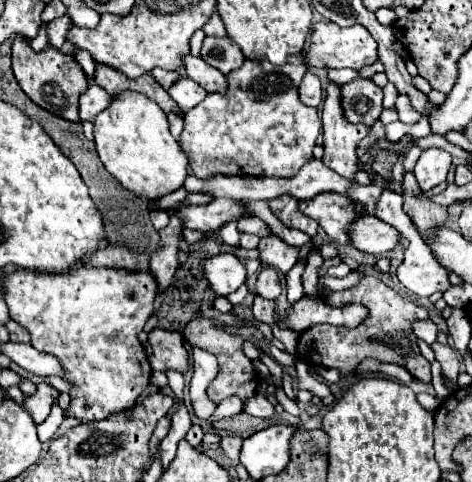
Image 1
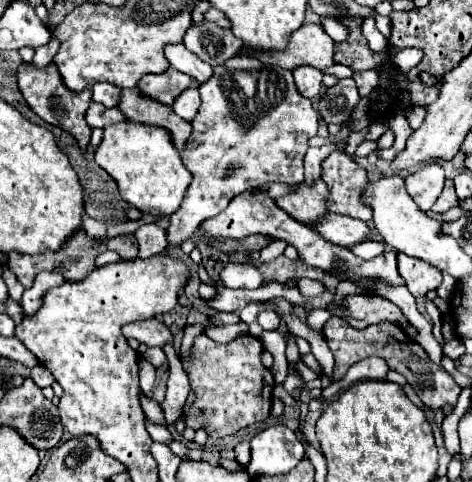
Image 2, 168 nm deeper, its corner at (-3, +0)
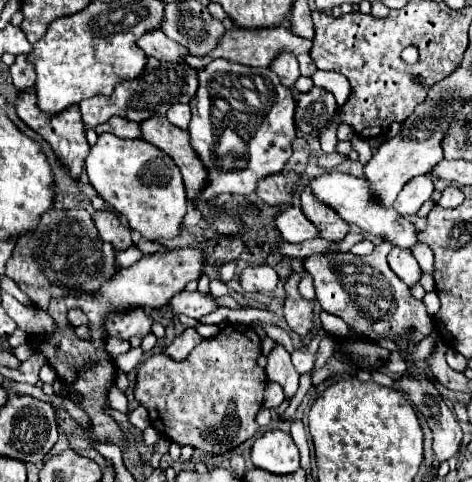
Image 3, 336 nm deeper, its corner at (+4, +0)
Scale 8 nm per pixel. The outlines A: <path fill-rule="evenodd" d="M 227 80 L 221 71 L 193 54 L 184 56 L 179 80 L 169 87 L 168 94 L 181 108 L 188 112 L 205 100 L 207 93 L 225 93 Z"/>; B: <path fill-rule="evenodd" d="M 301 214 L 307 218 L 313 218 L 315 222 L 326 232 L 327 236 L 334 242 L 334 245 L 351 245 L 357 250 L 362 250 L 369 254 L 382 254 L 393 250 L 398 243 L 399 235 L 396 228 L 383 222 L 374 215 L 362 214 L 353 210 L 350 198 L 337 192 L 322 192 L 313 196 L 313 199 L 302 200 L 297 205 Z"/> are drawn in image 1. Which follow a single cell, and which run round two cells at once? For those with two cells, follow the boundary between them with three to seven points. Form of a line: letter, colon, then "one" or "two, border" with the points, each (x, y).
A: two, border (182, 73), (196, 81), (207, 92)
B: two, border (359, 214), (347, 231), (350, 243)

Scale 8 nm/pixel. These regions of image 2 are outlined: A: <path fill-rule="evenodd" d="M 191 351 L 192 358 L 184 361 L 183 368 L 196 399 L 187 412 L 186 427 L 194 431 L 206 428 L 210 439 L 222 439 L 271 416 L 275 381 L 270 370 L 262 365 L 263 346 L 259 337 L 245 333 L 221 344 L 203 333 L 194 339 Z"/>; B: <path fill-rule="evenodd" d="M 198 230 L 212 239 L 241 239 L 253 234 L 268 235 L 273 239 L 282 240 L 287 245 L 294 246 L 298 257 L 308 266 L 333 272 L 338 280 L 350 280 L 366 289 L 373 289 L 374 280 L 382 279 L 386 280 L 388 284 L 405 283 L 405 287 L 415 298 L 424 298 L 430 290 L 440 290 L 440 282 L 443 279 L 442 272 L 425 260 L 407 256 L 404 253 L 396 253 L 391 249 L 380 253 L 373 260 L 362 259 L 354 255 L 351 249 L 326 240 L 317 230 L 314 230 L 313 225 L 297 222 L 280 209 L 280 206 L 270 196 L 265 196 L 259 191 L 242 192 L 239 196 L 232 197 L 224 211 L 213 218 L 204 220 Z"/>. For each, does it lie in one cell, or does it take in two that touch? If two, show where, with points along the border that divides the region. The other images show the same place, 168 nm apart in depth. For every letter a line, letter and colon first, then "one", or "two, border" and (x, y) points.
A: one
B: two, border (397, 253), (396, 267), (404, 282)

